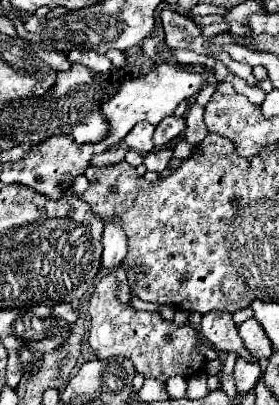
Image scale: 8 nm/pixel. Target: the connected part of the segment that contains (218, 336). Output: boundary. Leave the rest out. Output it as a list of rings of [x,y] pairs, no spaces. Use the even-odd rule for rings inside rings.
[[[209,312],[209,314],[203,314],[203,320],[201,320],[201,328],[199,328],[201,336],[211,344],[215,346],[215,350],[223,350],[223,352],[237,352],[241,358],[249,360],[249,362],[257,362],[253,360],[253,356],[249,356],[249,352],[243,348],[241,344],[241,338],[237,334],[237,326],[235,322],[231,320],[231,314],[227,312]]]

